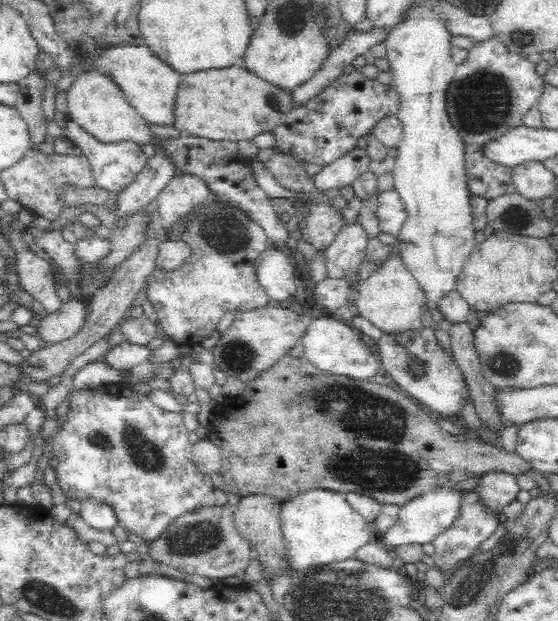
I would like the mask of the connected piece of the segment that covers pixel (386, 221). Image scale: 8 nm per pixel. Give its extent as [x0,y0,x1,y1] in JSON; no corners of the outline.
[377,187,406,239]

